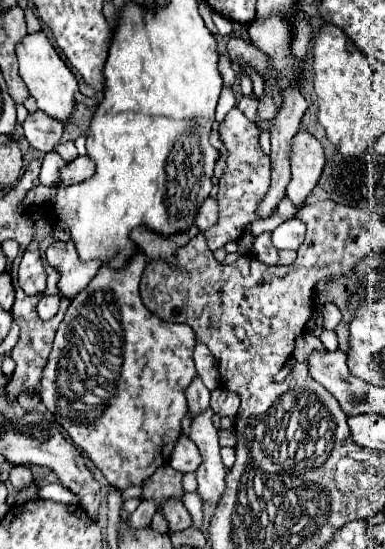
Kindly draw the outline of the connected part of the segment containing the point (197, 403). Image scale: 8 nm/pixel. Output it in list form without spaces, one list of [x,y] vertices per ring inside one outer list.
[[[195,377],[195,381],[187,389],[187,403],[189,403],[189,417],[191,421],[199,417],[199,413],[205,413],[209,409],[209,389],[203,385],[201,377]]]

